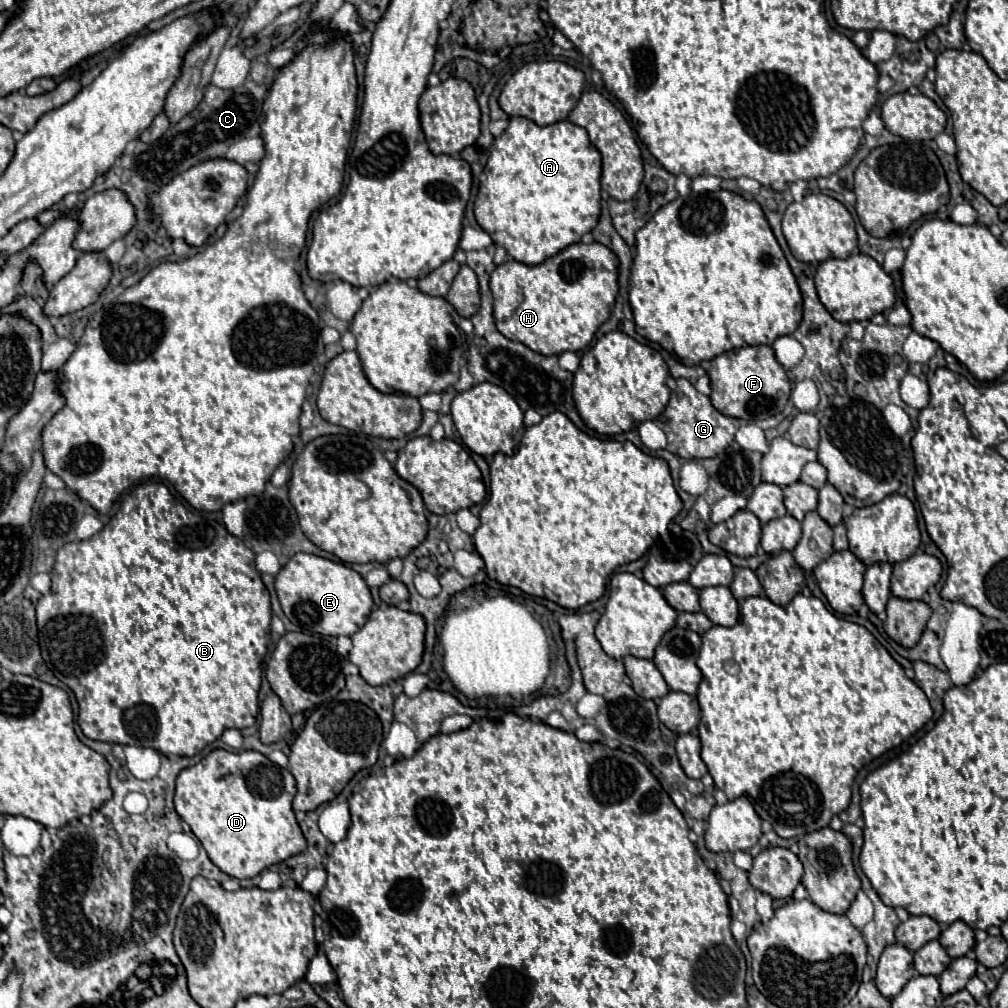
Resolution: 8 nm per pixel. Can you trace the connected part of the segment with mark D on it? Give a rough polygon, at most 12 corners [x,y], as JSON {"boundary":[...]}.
{"boundary":[[255,750],[177,776],[175,810],[225,874],[307,848],[295,778]]}

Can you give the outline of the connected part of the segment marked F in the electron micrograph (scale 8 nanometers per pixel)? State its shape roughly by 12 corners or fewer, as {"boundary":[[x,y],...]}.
{"boundary":[[771,346],[711,360],[711,402],[749,422],[791,394]]}

